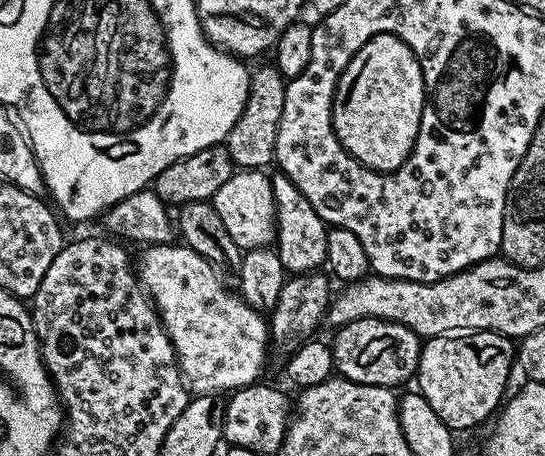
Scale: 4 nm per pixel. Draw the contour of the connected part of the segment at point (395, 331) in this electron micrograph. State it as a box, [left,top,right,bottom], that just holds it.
[331,317,423,387]

